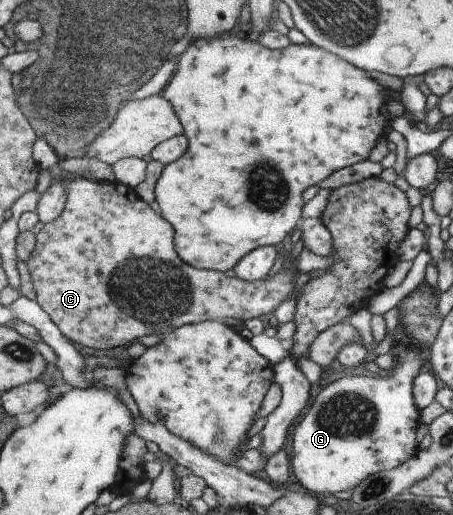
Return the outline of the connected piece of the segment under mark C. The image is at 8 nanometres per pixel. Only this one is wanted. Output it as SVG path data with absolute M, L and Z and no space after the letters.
M54 165L52 168L52 176L54 180L64 180L66 178L66 188L68 188L68 200L62 212L62 216L54 222L45 223L44 228L37 234L36 248L30 260L28 260L28 270L32 274L32 282L36 289L36 300L40 306L48 313L48 316L58 325L62 334L72 340L78 346L86 348L116 348L118 346L128 347L136 343L143 336L150 334L158 334L166 336L174 332L176 328L182 328L189 324L196 324L197 322L218 321L226 322L228 318L236 318L237 320L250 320L250 318L260 318L260 316L268 316L270 312L274 312L284 300L292 298L292 294L302 294L302 287L298 288L298 270L295 270L295 265L292 269L280 269L275 276L268 276L264 280L258 282L244 282L240 278L226 276L223 272L214 270L196 270L196 267L186 264L178 252L174 250L174 228L172 224L166 220L162 214L156 214L150 204L139 196L135 189L130 188L128 185L120 183L118 180L111 181L91 181L86 180L72 180L68 178L68 172L62 166Z

